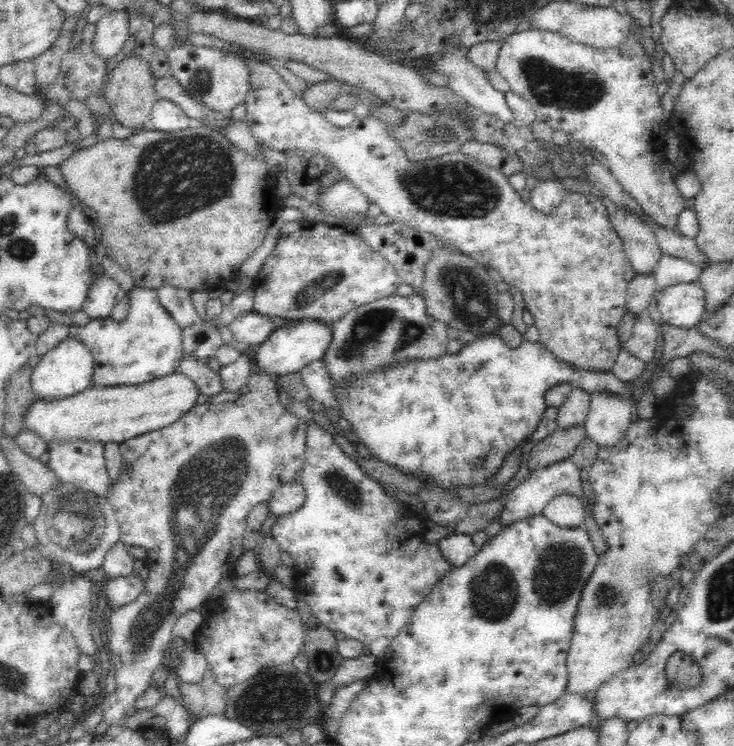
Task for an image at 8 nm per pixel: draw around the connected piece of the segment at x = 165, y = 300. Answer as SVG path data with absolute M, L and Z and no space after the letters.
M162 286L157 289L158 299L162 306L172 315L174 322L177 322L183 329L202 321L190 299L191 293L172 286Z

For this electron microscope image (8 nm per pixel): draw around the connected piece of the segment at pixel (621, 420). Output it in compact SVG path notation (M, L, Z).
M592 392L589 400L590 410L584 422L587 437L598 447L612 450L618 446L618 440L626 436L633 404L618 394L607 392Z

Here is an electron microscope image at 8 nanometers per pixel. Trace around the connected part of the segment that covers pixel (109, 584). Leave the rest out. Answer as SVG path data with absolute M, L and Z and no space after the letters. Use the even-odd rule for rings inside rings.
M136 574L109 578L103 582L102 594L108 599L110 609L125 606L135 599L144 589L146 581Z

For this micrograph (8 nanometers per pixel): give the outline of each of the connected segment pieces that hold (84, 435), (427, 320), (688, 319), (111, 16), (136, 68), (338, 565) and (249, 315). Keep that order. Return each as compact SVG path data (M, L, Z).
M176 370L172 374L155 378L153 381L141 385L91 386L80 393L75 393L75 396L60 401L46 403L42 399L38 399L32 407L28 407L28 410L26 410L22 424L24 428L40 435L46 443L56 439L60 439L60 441L82 439L100 441L104 444L107 442L121 443L129 438L164 428L176 422L197 404L200 394L196 383L189 376Z
M417 293L409 296L393 294L366 303L357 309L350 310L340 320L334 321L330 325L332 327L332 342L322 359L328 365L328 373L330 373L333 383L345 381L353 374L371 373L378 366L392 364L392 362L398 362L404 358L416 360L416 358L436 358L436 356L446 354L446 342L448 342L446 325L428 314L424 297Z
M699 281L667 286L655 295L655 301L663 322L672 326L690 328L705 316L705 292Z
M123 10L110 11L95 24L96 34L92 40L92 49L107 61L116 56L128 39L128 13Z
M134 52L120 61L109 75L107 89L104 92L108 106L112 107L115 121L123 127L135 129L143 124L149 124L153 104L158 100L154 90L156 79L150 71L150 65L144 57L134 55Z
M309 420L304 422L304 430L306 430L306 450L305 450L305 462L304 466L300 470L299 482L304 485L304 491L306 491L306 498L302 503L302 506L282 517L278 517L271 528L271 535L274 537L276 543L280 547L281 551L286 551L294 558L295 569L295 584L294 588L298 590L304 601L310 607L312 615L320 622L320 625L328 628L332 633L341 632L347 638L359 641L363 646L370 648L370 652L375 657L379 658L384 652L388 651L388 647L394 641L394 638L398 636L400 630L403 630L410 621L412 614L416 608L422 603L422 600L426 598L426 595L431 593L434 583L441 579L446 573L448 573L453 566L446 562L446 557L442 555L438 543L431 544L426 542L424 537L424 520L419 517L412 517L406 508L396 498L389 497L382 488L382 484L378 483L372 477L369 477L361 468L358 463L347 455L345 455L342 449L334 442L332 435L320 427L314 422Z
M253 310L237 316L230 324L234 340L250 346L261 345L275 329L270 317L260 315Z

